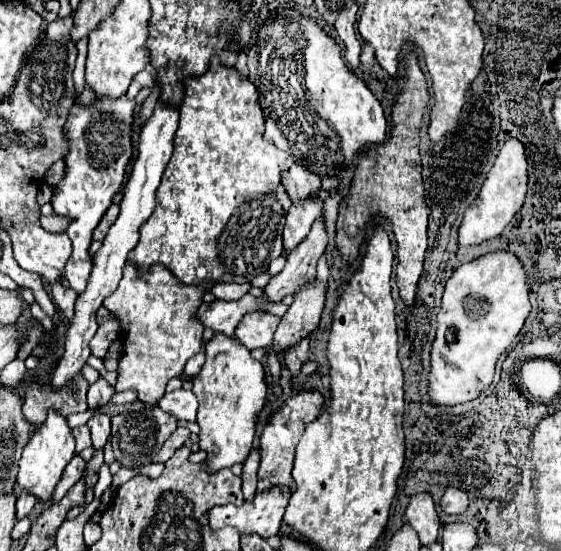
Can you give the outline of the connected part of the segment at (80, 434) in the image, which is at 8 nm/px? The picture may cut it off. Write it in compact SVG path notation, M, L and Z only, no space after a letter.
M79 426L73 430L73 436L77 440L77 448L75 452L79 454L83 448L89 448L91 446L91 430L87 430L87 426Z

